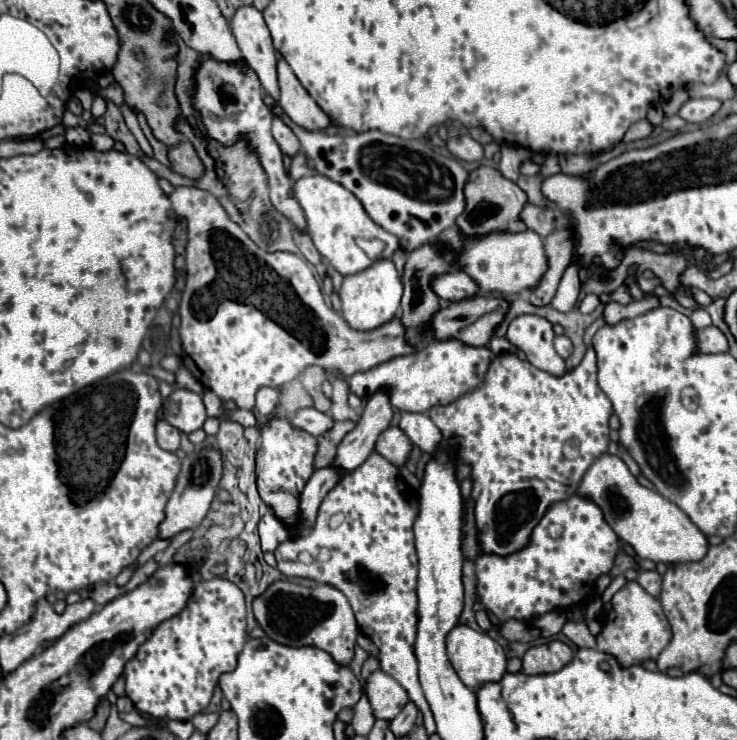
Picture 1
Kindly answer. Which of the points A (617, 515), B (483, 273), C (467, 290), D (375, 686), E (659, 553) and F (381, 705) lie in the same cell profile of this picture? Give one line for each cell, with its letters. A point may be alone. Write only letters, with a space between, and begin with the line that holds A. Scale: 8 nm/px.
A E
B
C
D F

